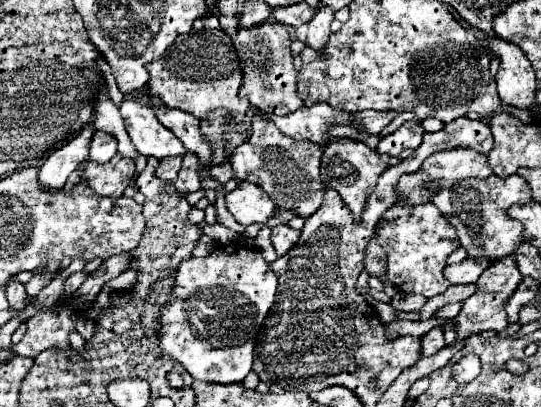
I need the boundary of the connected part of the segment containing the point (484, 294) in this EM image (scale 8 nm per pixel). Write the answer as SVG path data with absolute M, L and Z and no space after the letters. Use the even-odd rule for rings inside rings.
M509 255L509 259L501 259L501 263L491 263L483 275L477 281L477 291L463 301L463 309L457 315L457 335L459 339L463 339L465 335L471 333L479 333L479 331L495 331L495 333L503 333L507 329L507 315L503 309L505 299L515 291L517 283L521 283L523 275L517 267L517 261L513 255Z

